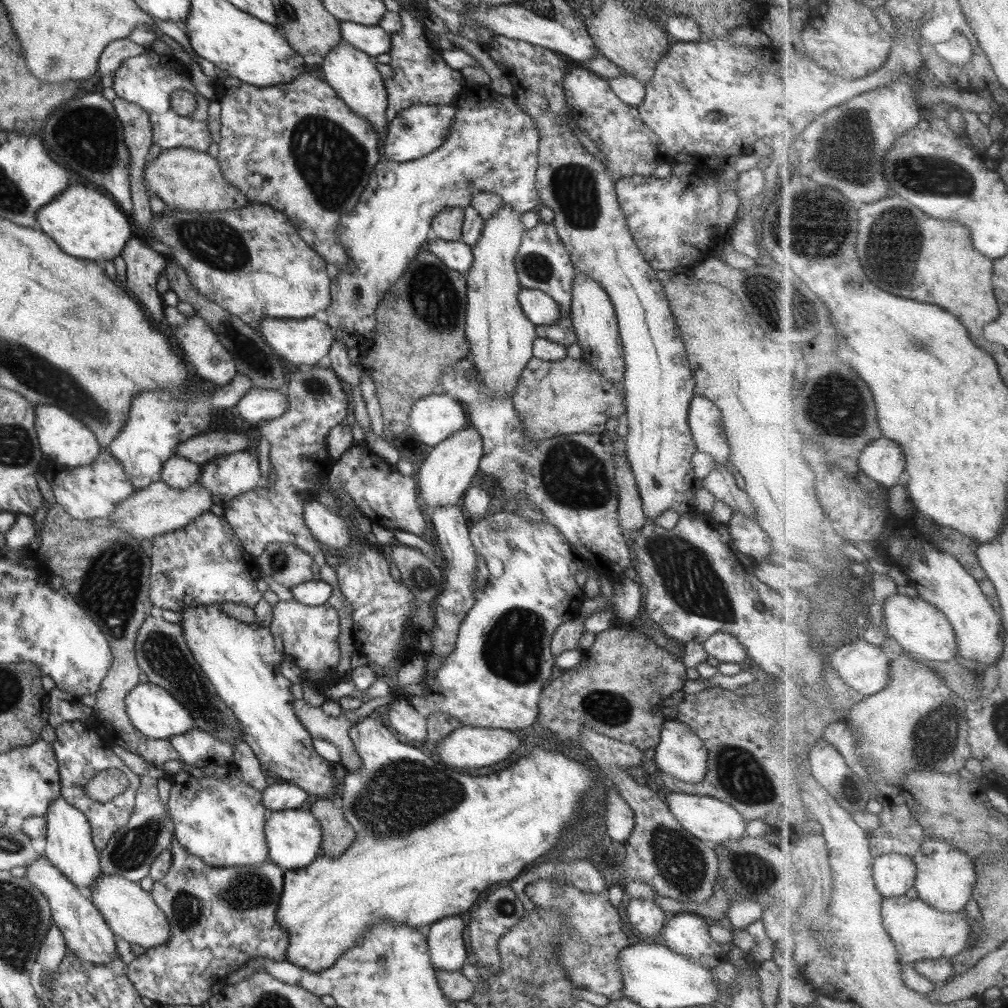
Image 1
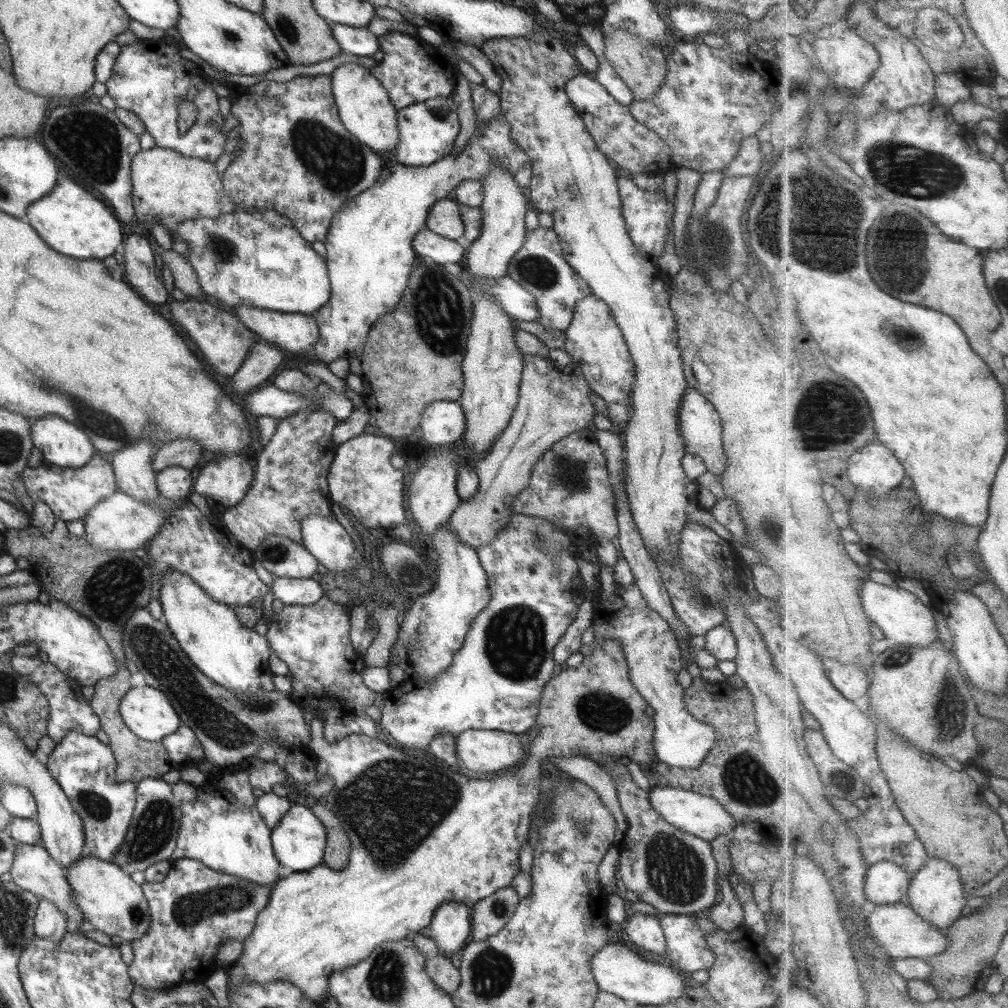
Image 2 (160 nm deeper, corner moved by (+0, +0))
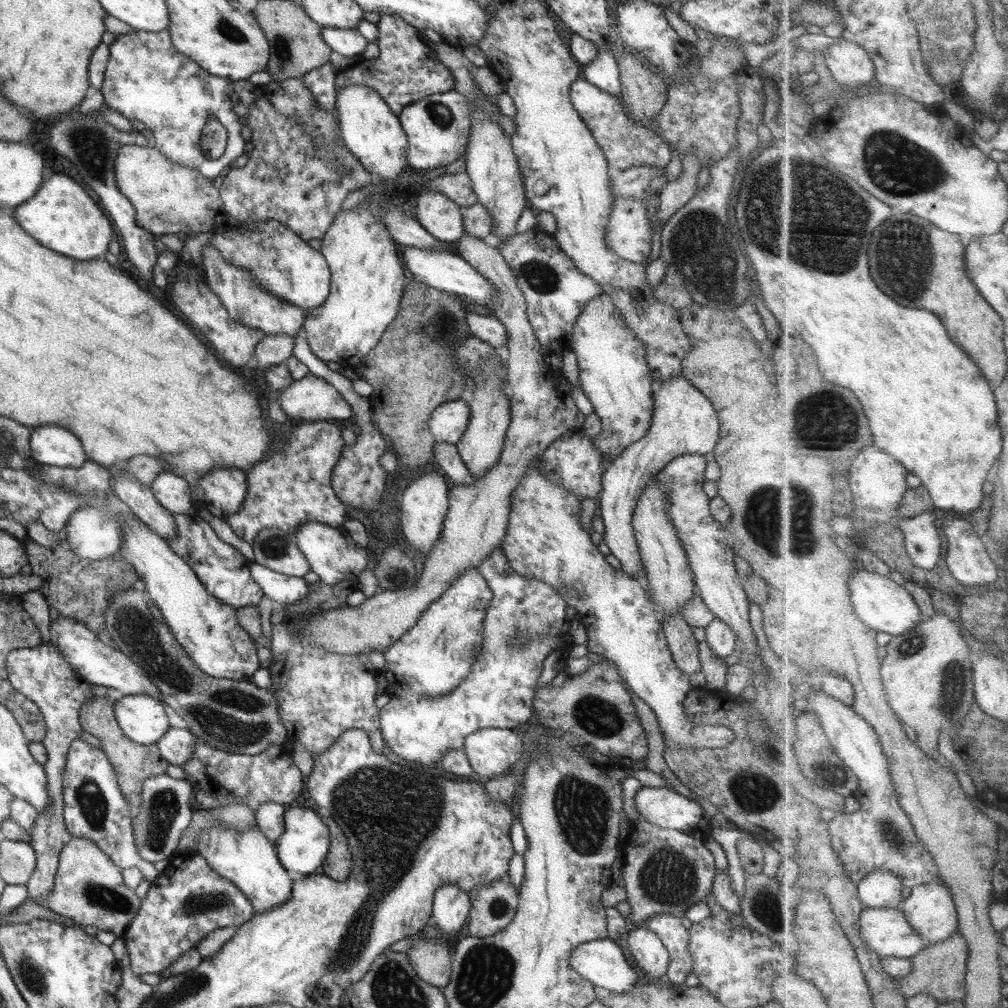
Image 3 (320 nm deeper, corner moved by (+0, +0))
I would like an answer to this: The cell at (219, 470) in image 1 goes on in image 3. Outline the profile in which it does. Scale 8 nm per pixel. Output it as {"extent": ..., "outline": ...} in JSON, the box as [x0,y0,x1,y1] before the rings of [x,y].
{"extent":[195,467,247,518],"outline":[[[236,467],[215,469],[204,475],[195,489],[201,503],[216,513],[222,510],[222,518],[228,518],[243,506],[247,479],[244,471]]]}

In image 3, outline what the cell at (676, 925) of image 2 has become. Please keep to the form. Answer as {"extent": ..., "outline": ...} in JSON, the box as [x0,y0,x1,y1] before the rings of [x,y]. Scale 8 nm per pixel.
{"extent":[644,914,692,987],"outline":[[[659,914],[648,917],[644,924],[665,944],[669,953],[667,980],[683,987],[686,977],[692,972],[692,955],[689,948],[689,930],[682,925],[680,918]]]}

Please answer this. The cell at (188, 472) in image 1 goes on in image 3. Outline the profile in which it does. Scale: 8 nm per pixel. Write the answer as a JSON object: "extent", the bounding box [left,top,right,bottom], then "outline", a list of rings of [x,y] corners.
{"extent":[150,471,193,514],"outline":[[[165,471],[150,484],[156,500],[172,514],[186,514],[193,508],[189,484],[182,478]]]}

